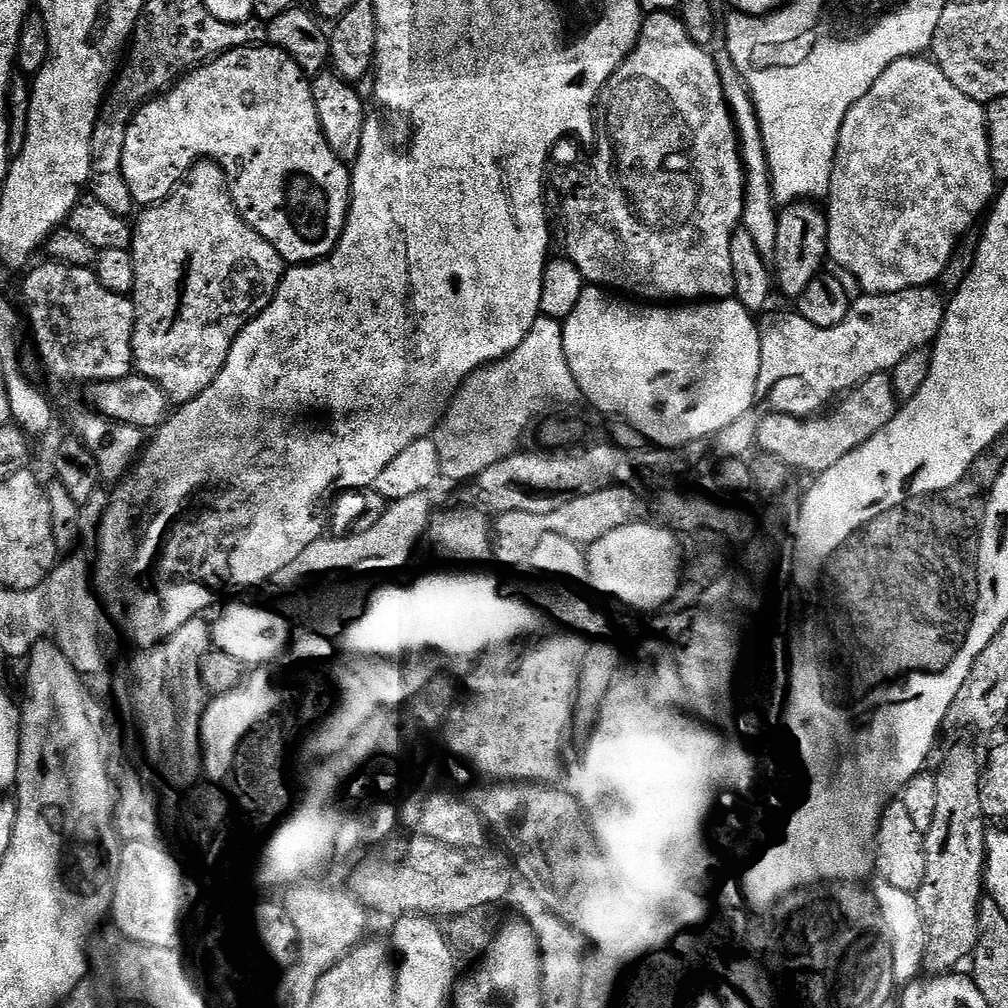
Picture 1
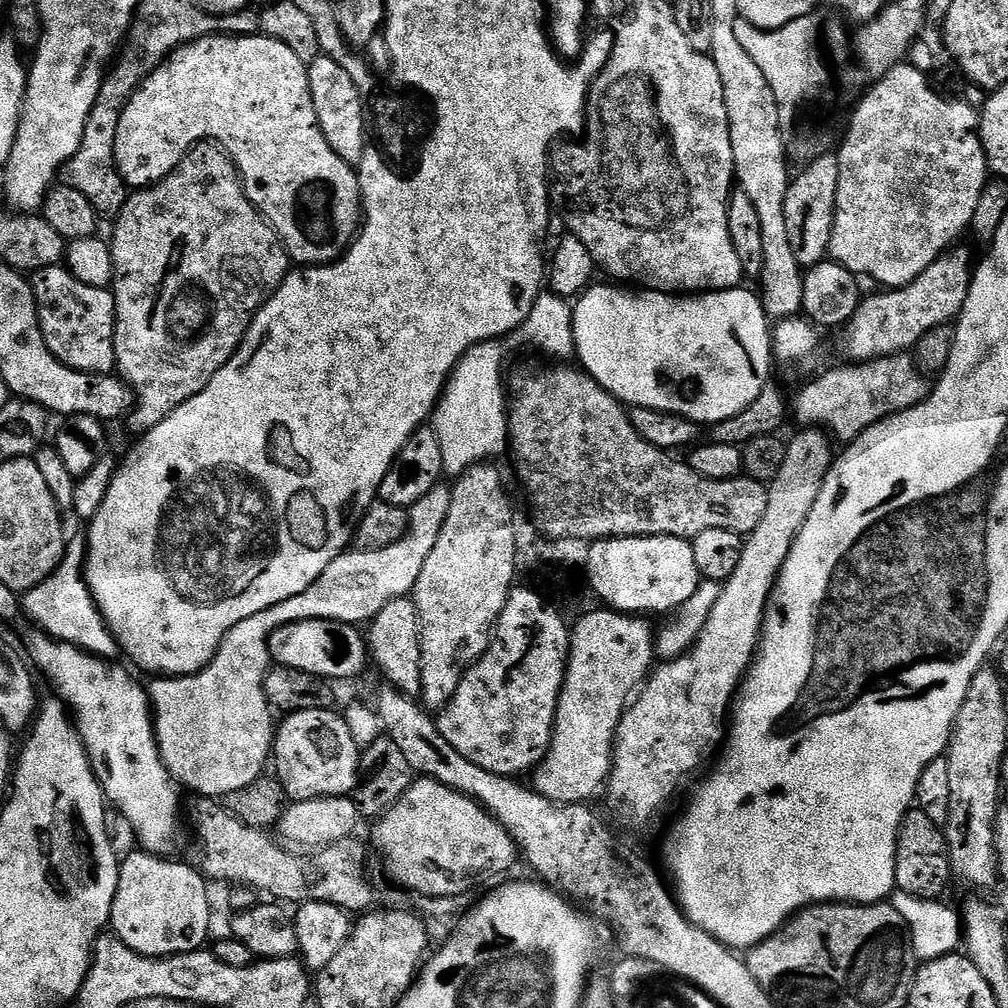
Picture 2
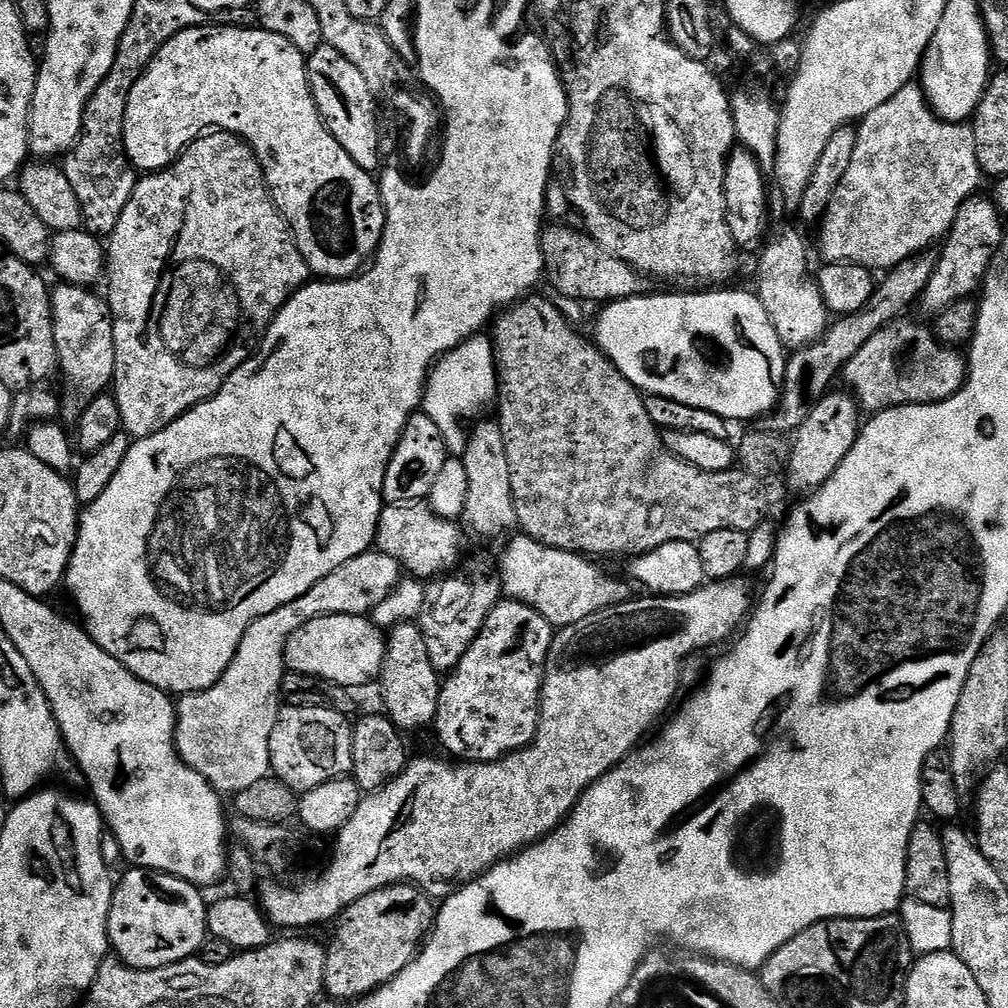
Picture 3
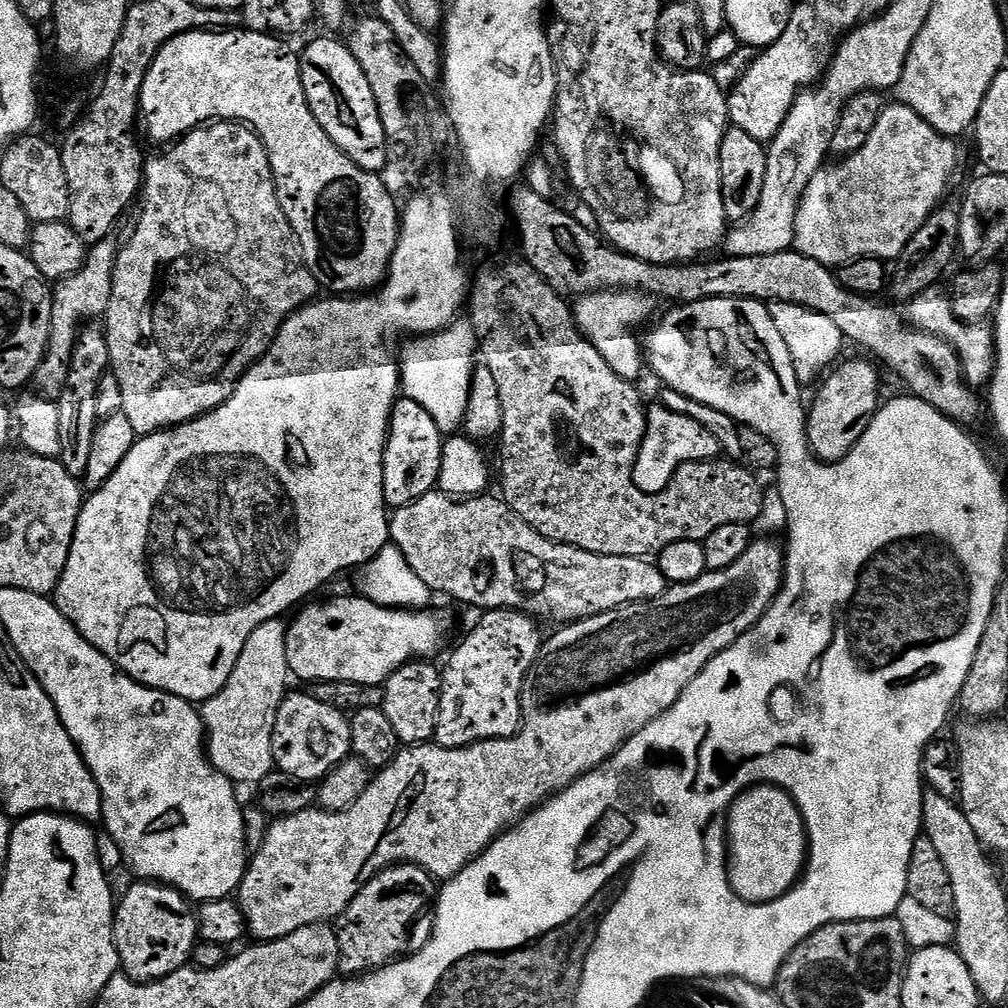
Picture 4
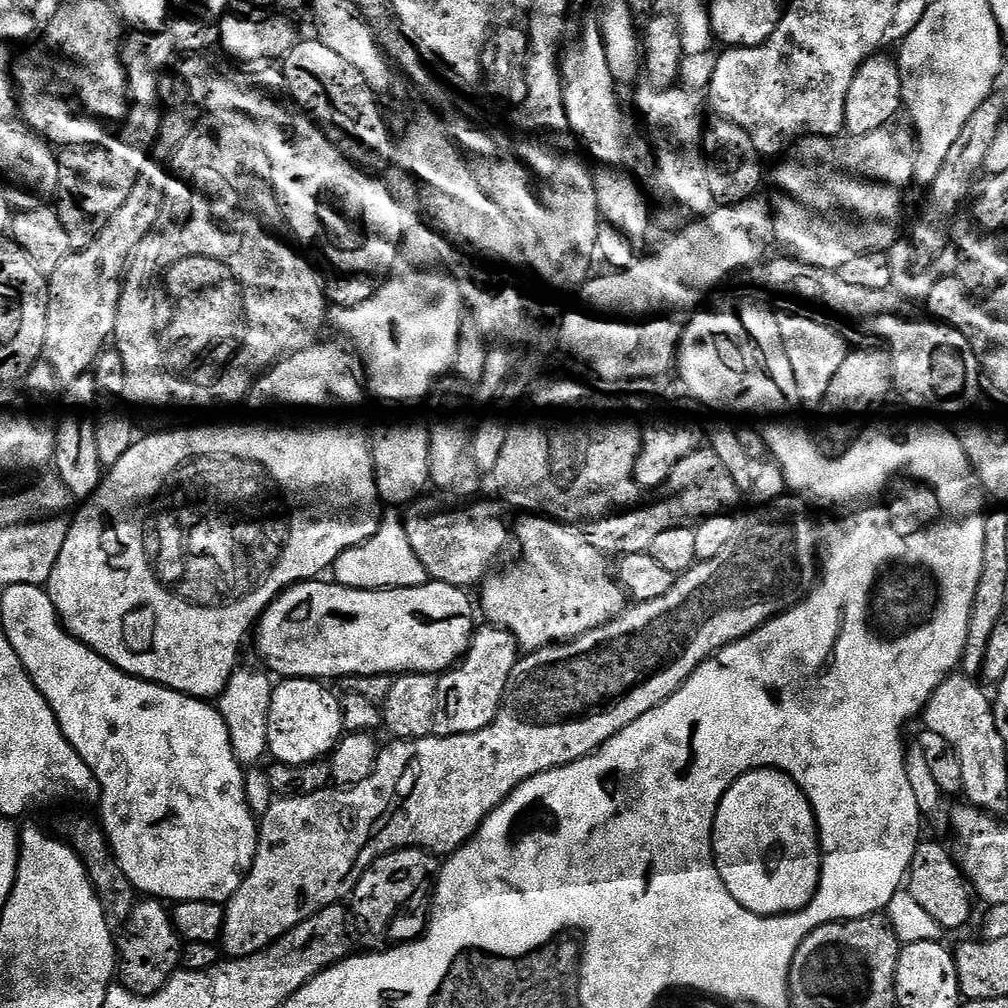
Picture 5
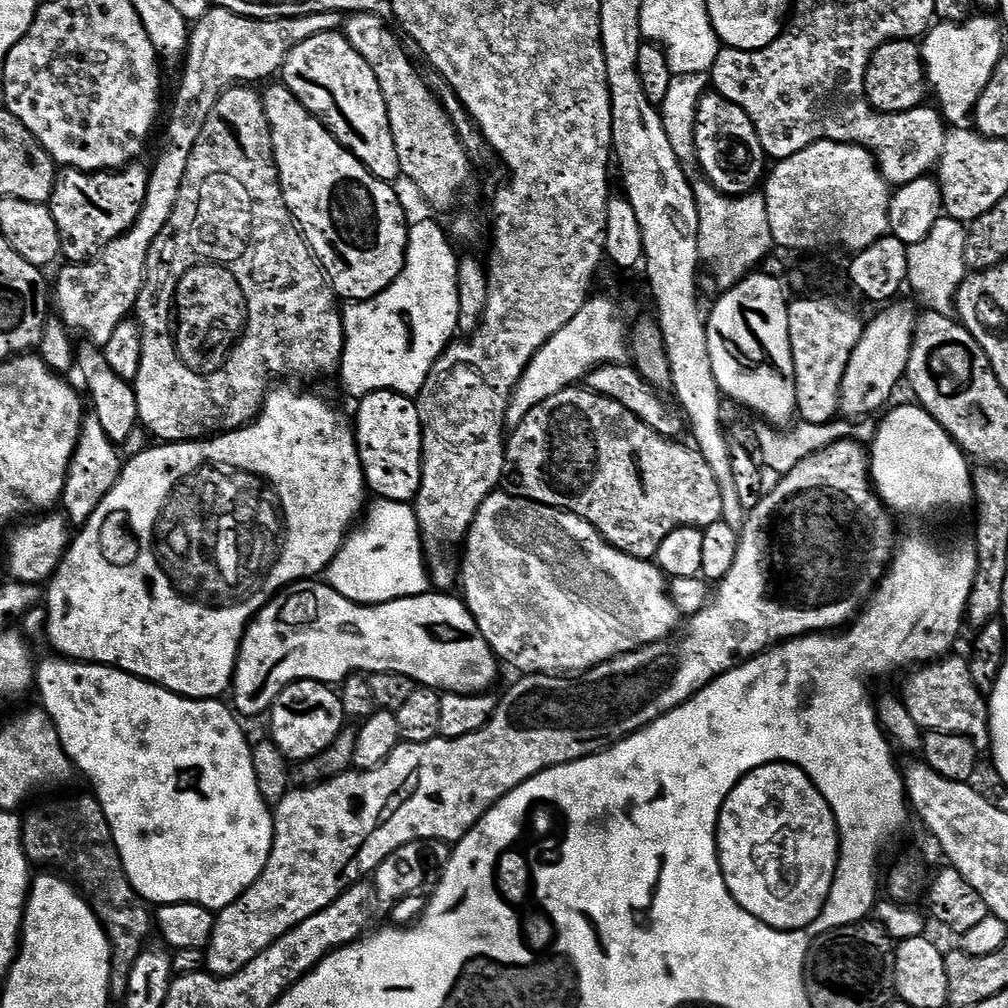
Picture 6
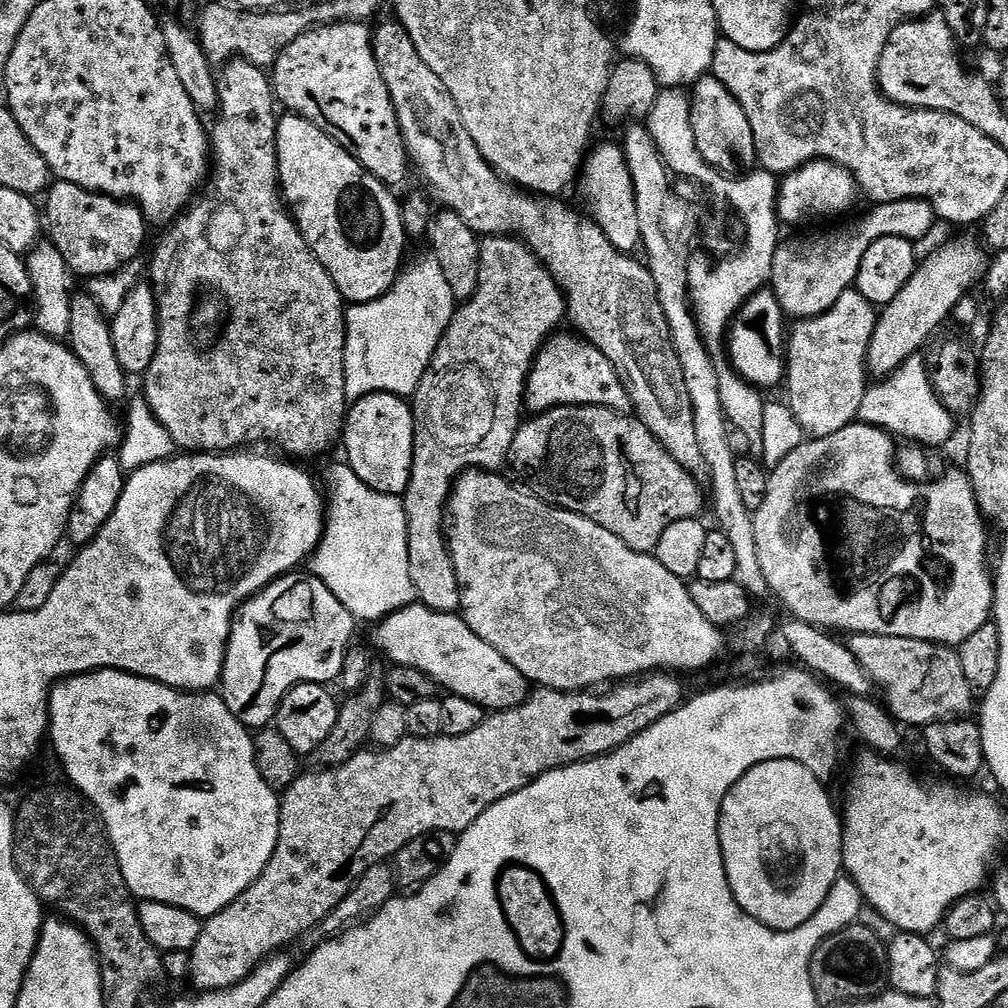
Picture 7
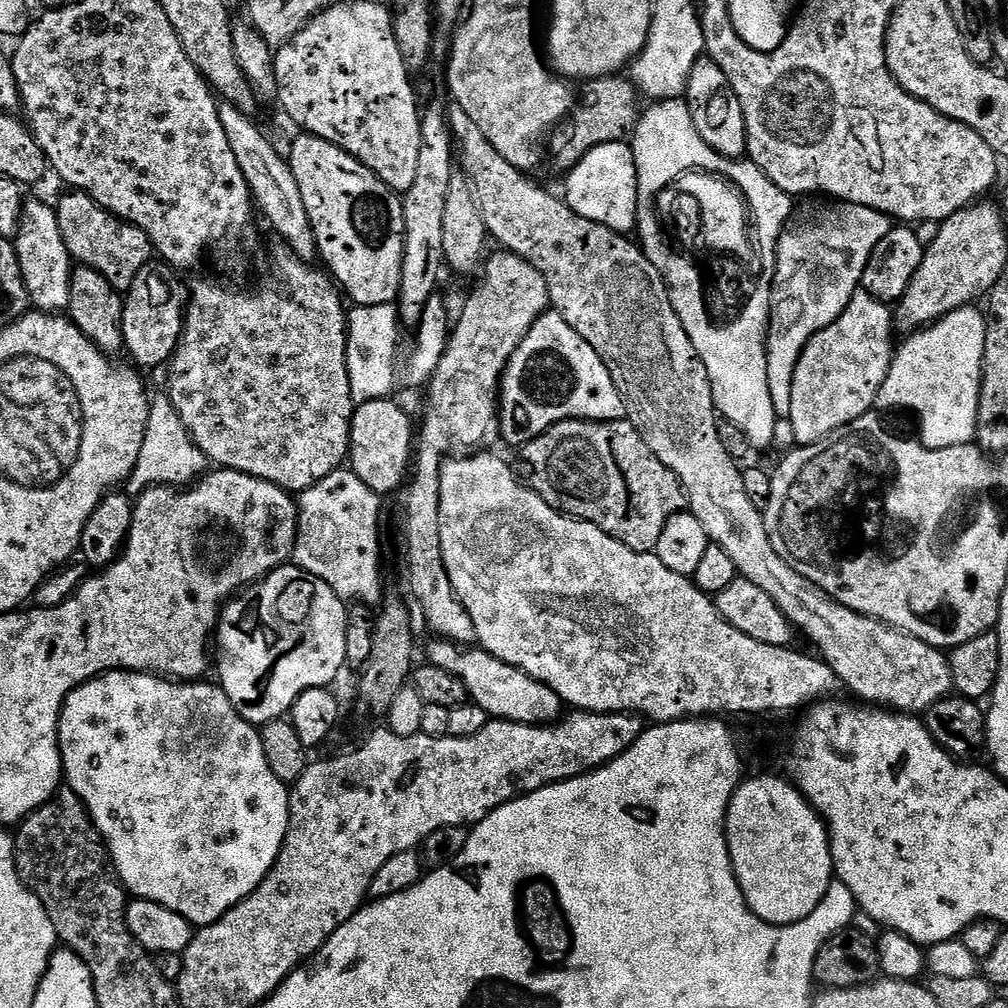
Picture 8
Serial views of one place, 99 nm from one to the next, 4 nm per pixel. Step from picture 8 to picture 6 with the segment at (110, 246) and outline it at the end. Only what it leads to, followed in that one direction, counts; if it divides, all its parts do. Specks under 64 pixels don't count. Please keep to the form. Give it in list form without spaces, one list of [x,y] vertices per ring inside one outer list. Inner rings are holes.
[[[133,162],[127,168],[111,172],[80,172],[77,168],[60,168],[56,174],[52,197],[47,206],[54,214],[54,226],[60,235],[60,254],[65,261],[82,264],[114,242],[138,218],[148,189],[149,165]]]

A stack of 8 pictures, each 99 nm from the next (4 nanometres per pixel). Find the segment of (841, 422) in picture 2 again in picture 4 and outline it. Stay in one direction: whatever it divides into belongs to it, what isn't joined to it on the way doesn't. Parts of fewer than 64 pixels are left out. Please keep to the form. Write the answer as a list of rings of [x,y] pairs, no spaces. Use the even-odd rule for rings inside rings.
[[[939,287],[927,288],[922,290],[922,294],[907,301],[905,308],[908,309],[903,309],[903,319],[920,332],[951,344],[956,355],[960,357],[965,380],[973,389],[983,389],[991,381],[992,372],[996,369],[996,341],[993,329],[984,324],[964,324],[957,320],[951,299],[945,293],[943,296],[940,291]]]

